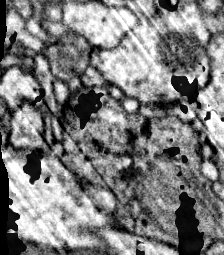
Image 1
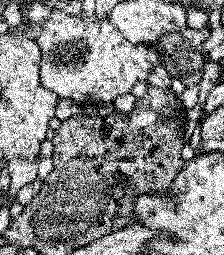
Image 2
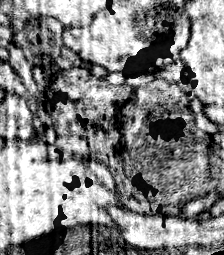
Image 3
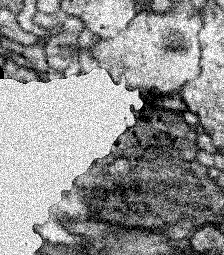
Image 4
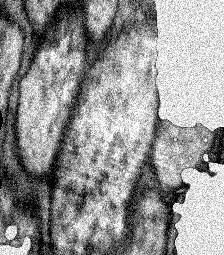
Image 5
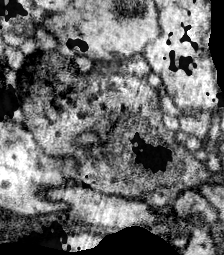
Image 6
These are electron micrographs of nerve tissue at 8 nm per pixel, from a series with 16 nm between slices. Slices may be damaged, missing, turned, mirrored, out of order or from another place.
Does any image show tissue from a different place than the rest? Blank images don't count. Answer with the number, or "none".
5

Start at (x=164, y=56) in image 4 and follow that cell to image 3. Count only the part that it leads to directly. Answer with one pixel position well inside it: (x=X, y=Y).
(x=117, y=44)

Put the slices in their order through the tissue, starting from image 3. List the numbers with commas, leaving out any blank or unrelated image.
3, 1, 2, 6, 4

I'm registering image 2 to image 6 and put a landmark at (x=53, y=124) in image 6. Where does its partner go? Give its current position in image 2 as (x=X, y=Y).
(x=157, y=166)

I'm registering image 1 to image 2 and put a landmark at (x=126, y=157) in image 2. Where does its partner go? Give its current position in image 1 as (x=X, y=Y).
(x=125, y=152)

